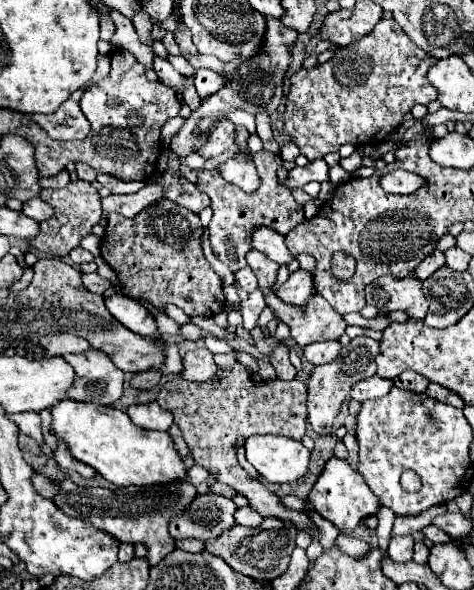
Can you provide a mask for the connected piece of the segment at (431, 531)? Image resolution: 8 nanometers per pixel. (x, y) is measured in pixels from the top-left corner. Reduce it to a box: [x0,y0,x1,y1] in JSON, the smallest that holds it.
[423,526,453,544]

